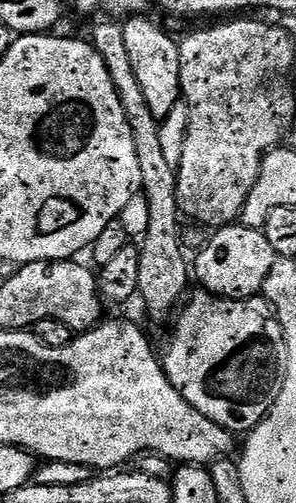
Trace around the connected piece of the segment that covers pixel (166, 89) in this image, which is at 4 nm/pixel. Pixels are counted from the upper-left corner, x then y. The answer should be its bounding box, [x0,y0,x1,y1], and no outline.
[122,16,183,120]

